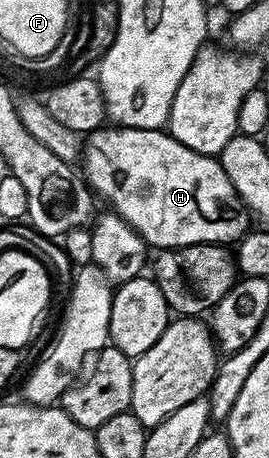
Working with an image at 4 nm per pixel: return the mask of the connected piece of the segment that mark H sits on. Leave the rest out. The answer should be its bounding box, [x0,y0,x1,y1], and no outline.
[81,127,248,250]

